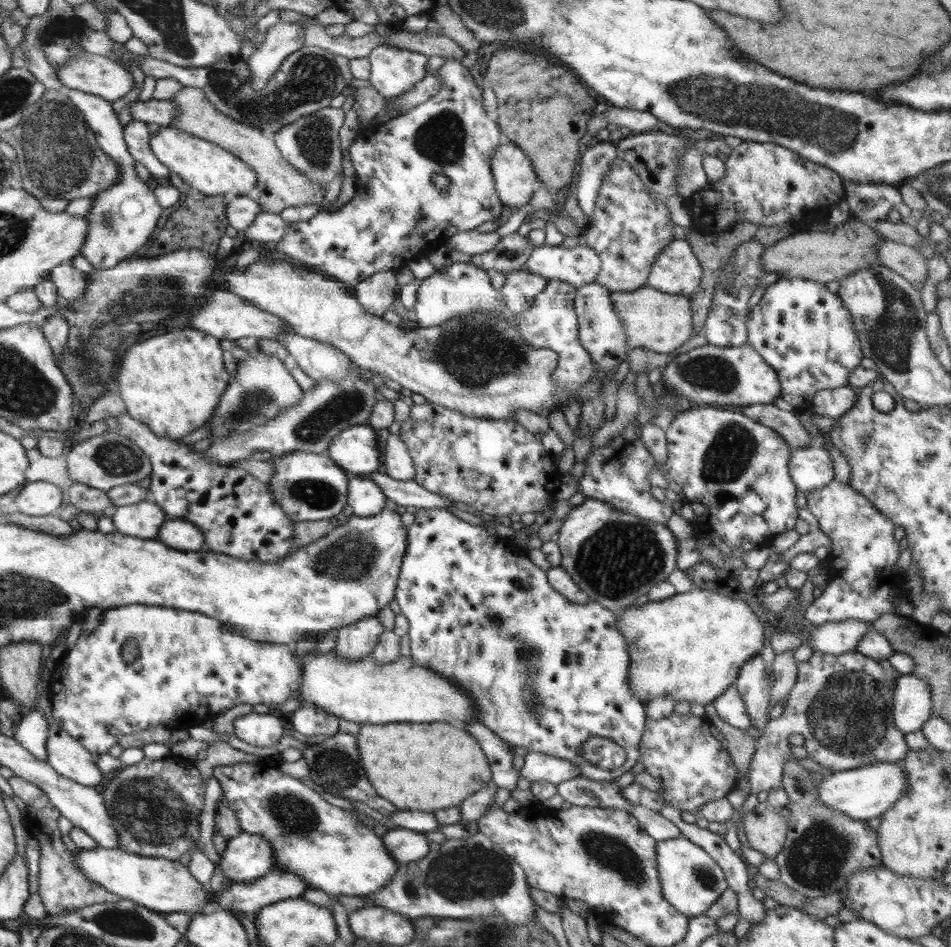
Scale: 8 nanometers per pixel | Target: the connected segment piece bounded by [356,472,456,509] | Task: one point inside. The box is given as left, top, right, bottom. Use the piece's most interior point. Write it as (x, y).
(405, 493)

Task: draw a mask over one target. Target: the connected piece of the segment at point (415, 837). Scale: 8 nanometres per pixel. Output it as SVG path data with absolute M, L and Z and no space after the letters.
M396 828L389 830L381 839L389 855L398 864L409 864L424 858L430 851L424 833L426 832Z

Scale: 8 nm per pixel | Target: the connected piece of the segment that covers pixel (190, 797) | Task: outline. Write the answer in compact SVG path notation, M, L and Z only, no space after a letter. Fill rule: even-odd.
M168 752L161 759L145 757L140 762L125 765L114 778L106 782L101 795L112 814L114 828L120 836L118 849L142 856L156 856L178 861L180 856L198 849L196 840L200 838L200 816L204 807L204 791L200 771L196 761L178 758Z

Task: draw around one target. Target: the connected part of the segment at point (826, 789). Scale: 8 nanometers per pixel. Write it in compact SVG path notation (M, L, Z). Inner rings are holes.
M874 761L858 768L832 772L818 785L819 799L832 810L852 820L869 821L880 817L902 796L909 786L901 762Z

